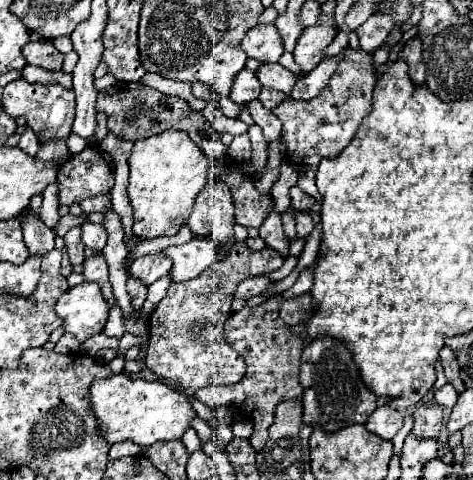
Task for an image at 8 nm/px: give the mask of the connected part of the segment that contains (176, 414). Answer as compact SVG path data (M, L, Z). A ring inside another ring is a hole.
M124 373L94 381L90 387L90 403L98 419L98 433L108 443L130 439L132 443L148 447L156 441L180 439L190 427L190 419L196 415L190 403L170 387L162 383L148 383L144 379L130 379Z

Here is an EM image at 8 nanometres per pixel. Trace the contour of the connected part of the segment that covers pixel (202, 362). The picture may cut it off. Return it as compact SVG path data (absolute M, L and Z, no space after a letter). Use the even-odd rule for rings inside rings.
M236 241L234 249L230 249L226 259L208 267L200 277L172 283L168 287L168 293L148 319L150 343L146 365L158 377L178 381L180 387L192 397L198 387L238 383L246 373L244 359L226 343L222 335L224 321L232 313L230 303L234 299L234 289L242 279L248 279L252 275L266 275L270 271L280 269L282 263L284 257L270 247L264 247L262 251L252 251L244 241ZM194 321L204 321L206 327L204 335L198 339L188 333L190 323Z

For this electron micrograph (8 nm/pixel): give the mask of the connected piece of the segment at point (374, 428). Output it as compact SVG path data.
M382 405L382 407L378 407L378 409L370 415L370 421L366 423L366 429L372 431L374 435L382 437L382 439L392 441L394 435L402 429L402 425L404 425L402 415L400 415L398 411L394 411L394 409Z

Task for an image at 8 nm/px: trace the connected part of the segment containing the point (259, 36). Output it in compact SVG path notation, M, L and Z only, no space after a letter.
M256 25L242 39L242 49L248 57L258 59L262 63L278 61L282 55L282 39L274 25Z

